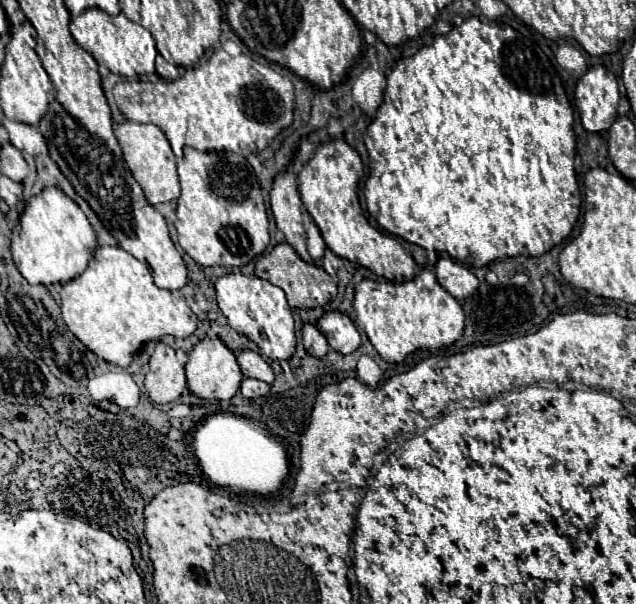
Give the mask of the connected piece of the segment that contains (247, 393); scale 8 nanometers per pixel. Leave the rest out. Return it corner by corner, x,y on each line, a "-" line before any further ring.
243,379
241,381
241,395
247,399
255,399
261,395
267,395
271,391
271,385
259,379

